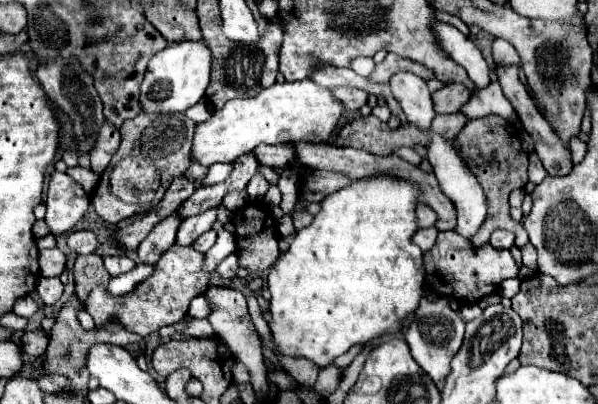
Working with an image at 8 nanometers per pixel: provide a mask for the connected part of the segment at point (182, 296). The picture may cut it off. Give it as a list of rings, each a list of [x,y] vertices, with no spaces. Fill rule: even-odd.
[[[174,244],[158,260],[154,274],[148,280],[140,282],[130,294],[112,298],[106,294],[102,286],[94,288],[88,296],[86,312],[94,318],[96,326],[112,320],[114,314],[118,314],[124,328],[130,332],[136,332],[138,336],[148,336],[152,332],[158,332],[162,326],[176,324],[186,316],[190,300],[198,294],[204,294],[208,288],[210,274],[202,270],[202,260],[204,260],[204,254],[196,252],[192,246]]]

